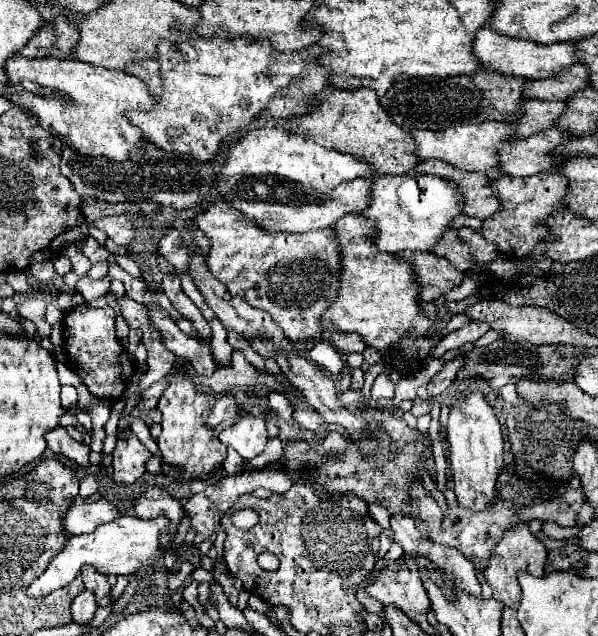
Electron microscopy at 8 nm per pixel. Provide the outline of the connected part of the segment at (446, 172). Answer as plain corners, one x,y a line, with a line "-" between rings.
419,161
413,169
415,173
423,175
435,175
447,181
453,181
461,193
463,193
463,213
477,219
487,219
495,209
499,209
499,203
495,201
495,195
491,189
487,189
487,177
483,173
469,173
455,169
453,165
443,165
441,161

